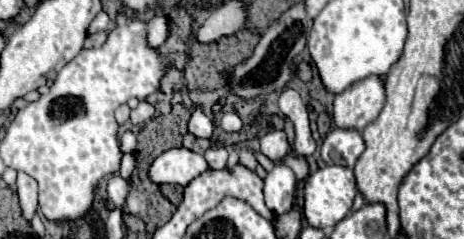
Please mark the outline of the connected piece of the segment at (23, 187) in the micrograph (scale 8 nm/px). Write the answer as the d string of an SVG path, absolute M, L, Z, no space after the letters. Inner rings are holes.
M21 171L17 175L17 193L19 193L23 217L31 219L33 213L37 211L37 183L35 183L35 179Z

